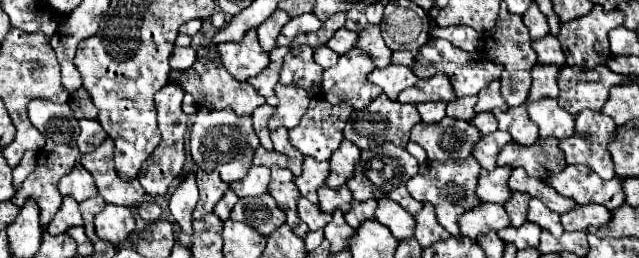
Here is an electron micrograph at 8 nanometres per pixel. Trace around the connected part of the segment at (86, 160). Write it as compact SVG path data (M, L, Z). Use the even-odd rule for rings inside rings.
M104 139L104 143L92 151L82 155L80 163L96 181L98 193L104 197L106 203L122 205L122 207L134 207L144 199L144 189L140 187L138 179L122 179L112 163L114 155L114 143L112 139Z

